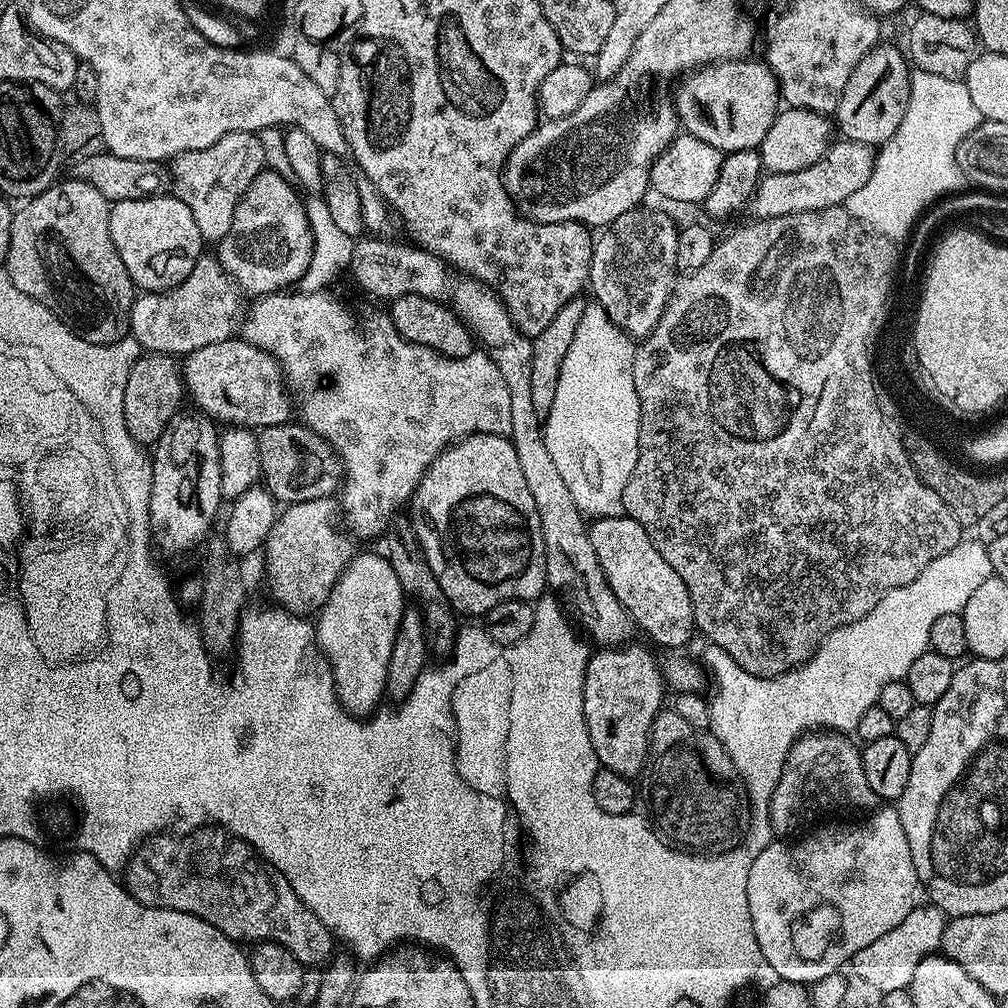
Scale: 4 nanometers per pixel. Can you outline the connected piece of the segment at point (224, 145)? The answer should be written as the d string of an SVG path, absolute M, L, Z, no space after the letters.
M235 132L234 134L226 134L222 138L218 138L218 142L214 142L214 146L206 146L206 150L194 150L187 152L181 156L175 157L170 164L170 184L174 189L175 196L182 202L186 202L186 206L190 206L190 214L194 214L194 222L198 222L198 230L202 234L205 242L218 242L222 238L226 238L226 234L230 234L230 222L234 222L234 212L238 206L238 202L244 197L244 191L250 186L250 182L254 182L254 178L258 178L260 172L265 171L264 164L264 144L260 141L261 137L255 132Z

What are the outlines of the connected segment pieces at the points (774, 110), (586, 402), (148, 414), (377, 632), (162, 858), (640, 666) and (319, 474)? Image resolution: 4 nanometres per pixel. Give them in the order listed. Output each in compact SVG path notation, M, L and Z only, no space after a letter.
M752 59L706 64L687 73L675 85L676 119L687 135L710 142L710 146L725 154L759 149L762 138L766 138L766 130L770 130L781 111L782 101L776 75L769 70L767 63Z
M595 302L585 303L584 309L582 310L582 319L578 321L578 334L574 334L574 342L570 345L570 350L566 350L566 359L562 361L562 374L558 374L558 394L554 394L554 406L550 406L548 415L542 424L546 450L550 450L550 458L554 462L554 466L558 466L563 480L566 481L566 486L570 486L570 495L574 498L574 502L579 506L580 511L584 513L585 517L588 518L618 516L623 513L624 487L634 470L634 466L638 462L640 403L638 402L638 394L634 390L634 378L632 377L633 351L633 341L625 336L614 322L610 322L610 318L602 310L602 306Z
M142 354L134 362L130 370L130 378L126 378L126 394L122 394L122 414L126 418L126 430L134 442L142 446L155 446L166 426L181 411L180 403L186 400L184 374L175 356L161 356L159 354Z
M373 550L364 552L361 556L360 553L353 555L352 561L338 578L334 590L330 590L330 598L326 598L315 617L316 647L332 668L336 696L341 706L357 718L367 717L381 703L380 695L385 695L390 654L394 650L394 638L398 634L405 607L406 593L398 582L398 574L394 574L394 569L390 567L390 562L383 554Z
M205 826L191 834L157 834L144 841L126 865L127 891L131 899L142 902L146 908L169 908L178 914L196 916L202 924L214 926L233 942L245 940L248 946L265 942L281 944L298 962L305 966L324 966L333 959L332 931L294 894L294 890L269 865L252 851L249 844L230 838L227 831L216 826Z
M637 642L623 646L604 646L588 657L584 674L584 717L594 746L594 754L600 768L608 768L614 774L636 778L645 771L648 762L648 741L652 738L652 723L662 710L660 704L666 693L666 681L661 665L656 665L656 656L651 647L643 648Z
M303 422L261 428L256 441L263 487L281 505L326 500L337 495L342 484L342 469L336 451Z

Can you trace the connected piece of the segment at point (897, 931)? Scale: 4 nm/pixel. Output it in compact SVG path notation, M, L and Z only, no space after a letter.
M917 906L912 909L894 930L882 934L882 938L877 938L870 942L850 962L851 975L861 980L868 988L873 988L876 994L883 994L890 990L902 990L911 985L914 978L914 969L918 967L918 962L922 962L924 956L931 956L940 948L940 939L944 933L946 917L939 908L935 906Z

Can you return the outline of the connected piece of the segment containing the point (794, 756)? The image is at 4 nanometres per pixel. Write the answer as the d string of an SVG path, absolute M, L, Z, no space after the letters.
M827 730L805 733L792 745L787 761L784 763L782 777L776 783L771 802L768 804L768 817L775 835L792 833L800 824L819 813L828 811L832 804L848 803L853 804L856 808L868 808L867 810L877 807L878 801L874 790L870 790L870 782L866 782L861 749L855 748L855 746L857 747L847 735Z

